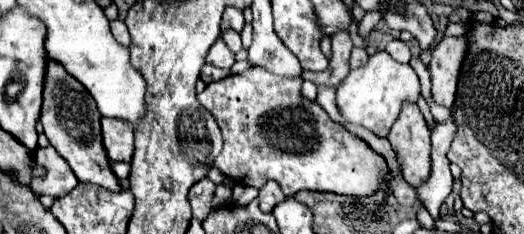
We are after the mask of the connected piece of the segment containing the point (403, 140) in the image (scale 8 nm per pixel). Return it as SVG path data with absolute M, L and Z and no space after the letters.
M403 104L387 140L397 152L403 178L417 188L431 172L431 140L429 126L417 104Z

